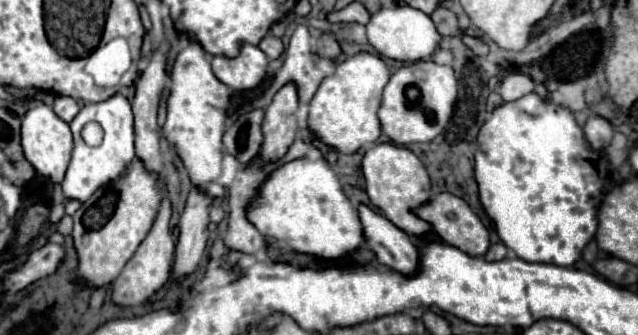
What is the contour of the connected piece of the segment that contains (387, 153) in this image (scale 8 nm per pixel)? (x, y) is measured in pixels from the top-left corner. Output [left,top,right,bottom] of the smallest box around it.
[361,143,431,235]

